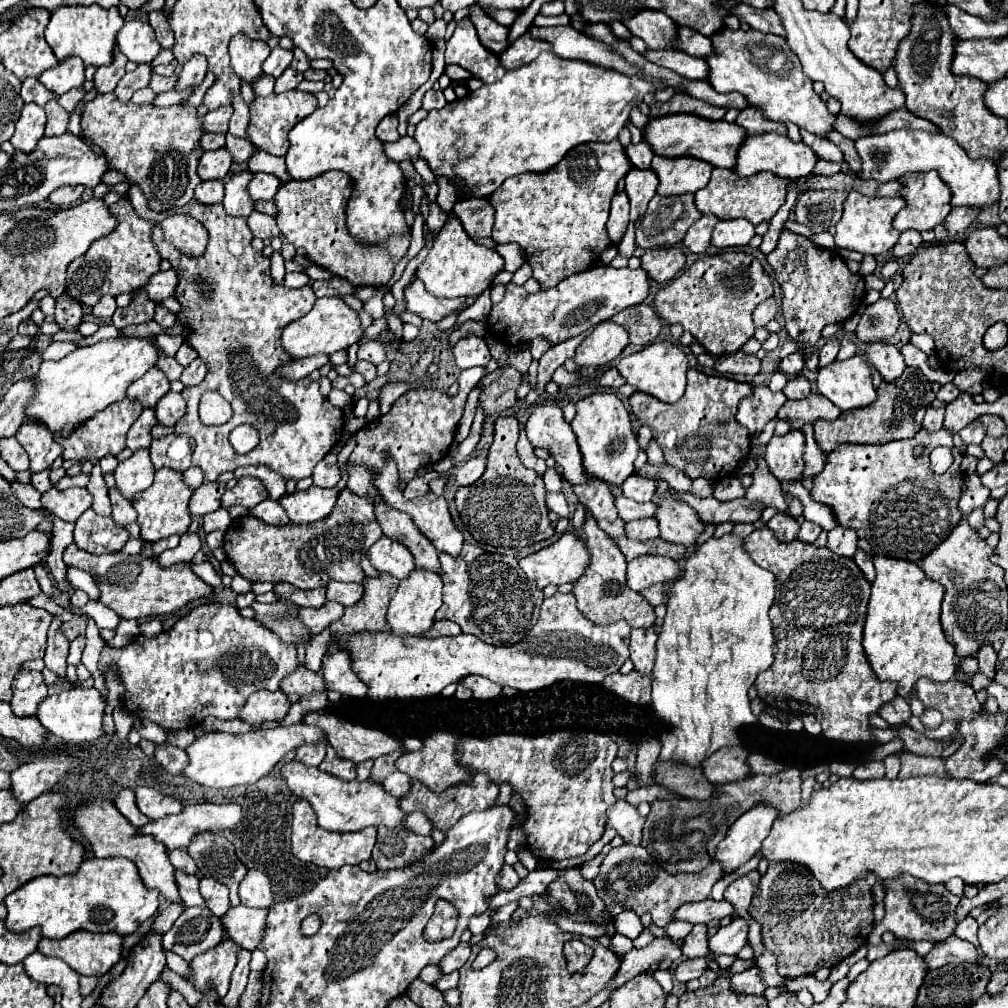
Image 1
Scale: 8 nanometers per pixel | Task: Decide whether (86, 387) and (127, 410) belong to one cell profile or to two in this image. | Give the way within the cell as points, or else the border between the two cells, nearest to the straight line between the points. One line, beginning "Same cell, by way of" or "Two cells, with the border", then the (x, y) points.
Two cells, with the border (77, 428), (81, 423), (87, 422), (87, 419), (91, 419), (99, 411), (104, 411), (113, 403), (125, 399), (126, 396)

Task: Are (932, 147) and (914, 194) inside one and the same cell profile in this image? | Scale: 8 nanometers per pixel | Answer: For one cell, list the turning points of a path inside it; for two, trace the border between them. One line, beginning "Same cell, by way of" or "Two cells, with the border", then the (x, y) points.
Two cells, with the border (901, 179), (902, 176), (914, 174), (914, 172), (936, 171), (936, 174), (939, 174), (939, 177), (943, 179), (944, 184), (951, 188), (952, 208)

